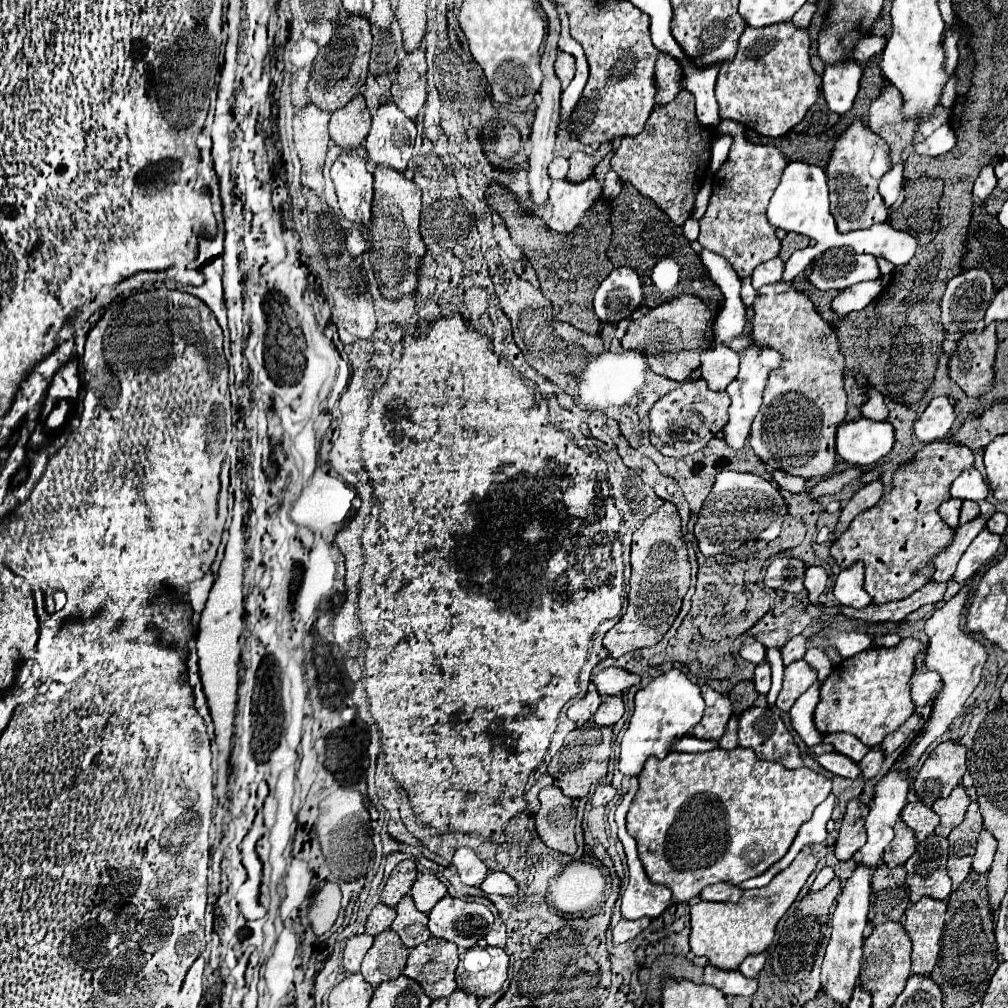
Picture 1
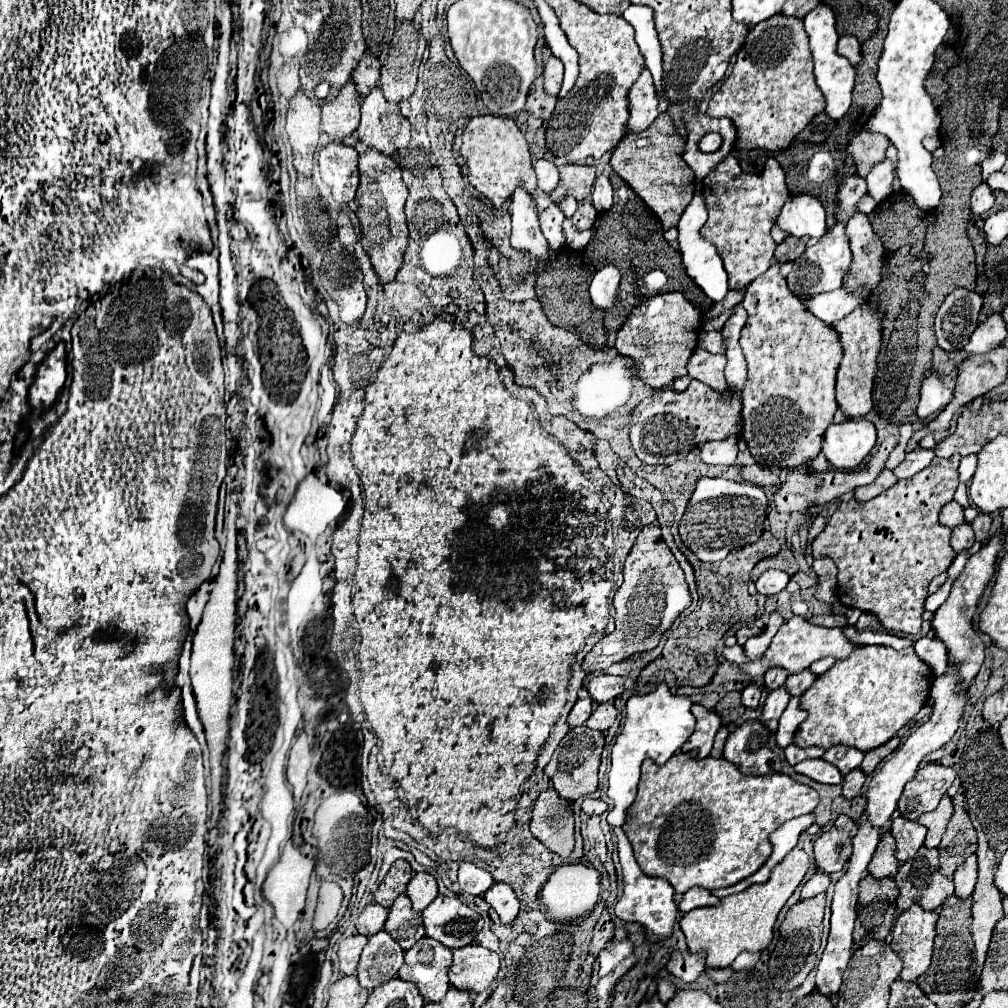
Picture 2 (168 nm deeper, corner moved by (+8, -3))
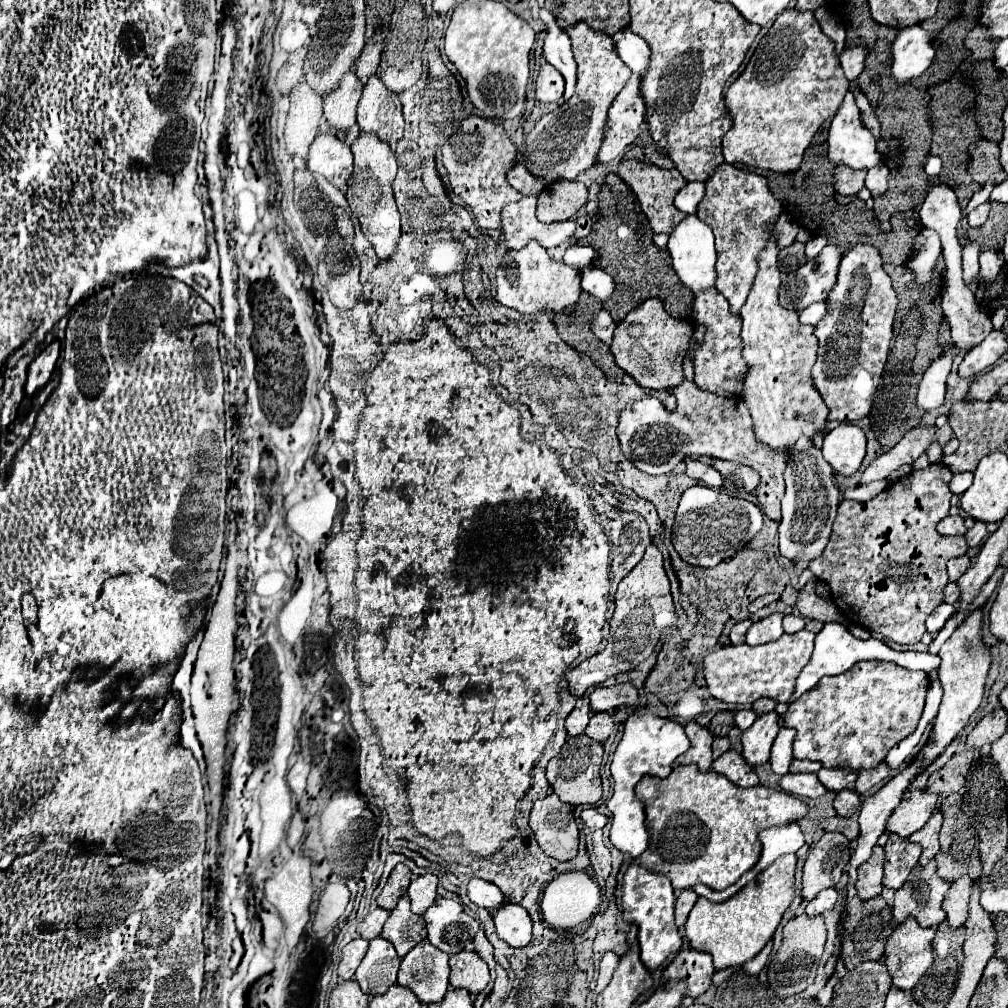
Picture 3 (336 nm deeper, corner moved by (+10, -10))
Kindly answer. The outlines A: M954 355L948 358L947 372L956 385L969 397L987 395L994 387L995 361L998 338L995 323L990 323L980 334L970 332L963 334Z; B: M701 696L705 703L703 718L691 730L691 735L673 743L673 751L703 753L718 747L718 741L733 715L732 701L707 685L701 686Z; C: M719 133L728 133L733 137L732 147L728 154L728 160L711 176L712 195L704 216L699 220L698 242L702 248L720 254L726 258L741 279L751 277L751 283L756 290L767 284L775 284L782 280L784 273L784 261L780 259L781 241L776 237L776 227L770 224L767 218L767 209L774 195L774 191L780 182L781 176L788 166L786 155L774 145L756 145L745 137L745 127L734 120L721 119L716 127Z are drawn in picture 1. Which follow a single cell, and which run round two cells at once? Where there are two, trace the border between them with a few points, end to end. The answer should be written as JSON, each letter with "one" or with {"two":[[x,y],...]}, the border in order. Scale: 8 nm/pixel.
{"A":"one","B":{"two":[[690,735],[699,739],[717,741]]},"C":{"two":[[778,257],[772,257],[767,262],[761,263],[751,273],[751,277]]}}

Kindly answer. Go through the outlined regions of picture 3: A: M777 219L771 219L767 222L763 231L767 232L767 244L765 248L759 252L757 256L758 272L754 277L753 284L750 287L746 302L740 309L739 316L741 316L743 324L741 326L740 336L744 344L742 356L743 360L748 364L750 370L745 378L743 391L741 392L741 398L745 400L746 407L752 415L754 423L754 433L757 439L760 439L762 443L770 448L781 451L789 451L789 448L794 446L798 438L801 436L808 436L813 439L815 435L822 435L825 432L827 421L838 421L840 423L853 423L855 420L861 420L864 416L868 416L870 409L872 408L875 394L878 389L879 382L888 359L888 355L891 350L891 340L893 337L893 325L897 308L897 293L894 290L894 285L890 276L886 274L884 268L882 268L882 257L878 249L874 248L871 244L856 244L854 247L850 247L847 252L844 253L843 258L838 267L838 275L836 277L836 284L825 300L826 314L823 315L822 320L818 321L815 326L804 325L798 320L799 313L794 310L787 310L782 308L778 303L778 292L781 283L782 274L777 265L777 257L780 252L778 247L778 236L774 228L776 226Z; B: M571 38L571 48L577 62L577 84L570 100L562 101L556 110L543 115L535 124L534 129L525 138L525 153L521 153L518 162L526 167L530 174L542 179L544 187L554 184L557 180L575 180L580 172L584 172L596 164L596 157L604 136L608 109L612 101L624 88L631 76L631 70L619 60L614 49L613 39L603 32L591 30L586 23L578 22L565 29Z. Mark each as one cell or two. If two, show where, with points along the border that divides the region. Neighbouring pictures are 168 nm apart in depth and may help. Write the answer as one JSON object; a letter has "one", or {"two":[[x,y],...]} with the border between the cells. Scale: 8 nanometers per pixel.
{"A":{"two":[[814,326],[817,349],[810,378],[812,387],[828,409],[827,420]]},"B":"one"}

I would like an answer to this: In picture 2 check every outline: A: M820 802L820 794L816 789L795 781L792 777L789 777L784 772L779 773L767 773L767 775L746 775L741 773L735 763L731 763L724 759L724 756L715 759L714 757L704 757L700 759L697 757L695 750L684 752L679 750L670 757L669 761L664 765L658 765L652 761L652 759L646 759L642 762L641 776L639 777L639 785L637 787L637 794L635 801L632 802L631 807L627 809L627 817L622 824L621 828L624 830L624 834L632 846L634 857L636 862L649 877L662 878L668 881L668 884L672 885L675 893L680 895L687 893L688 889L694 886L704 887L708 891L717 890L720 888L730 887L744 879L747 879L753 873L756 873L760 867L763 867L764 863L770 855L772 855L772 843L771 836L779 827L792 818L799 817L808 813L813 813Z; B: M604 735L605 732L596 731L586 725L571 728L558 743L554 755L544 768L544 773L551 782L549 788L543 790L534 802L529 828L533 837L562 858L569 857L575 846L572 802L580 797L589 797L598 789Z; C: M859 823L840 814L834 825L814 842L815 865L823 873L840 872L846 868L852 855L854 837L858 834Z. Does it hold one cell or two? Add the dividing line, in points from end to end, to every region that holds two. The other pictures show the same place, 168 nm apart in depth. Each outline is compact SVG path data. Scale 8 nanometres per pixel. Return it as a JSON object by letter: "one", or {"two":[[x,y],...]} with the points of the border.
{"A":"one","B":{"two":[[550,785],[563,798],[567,798],[571,802]]},"C":"one"}

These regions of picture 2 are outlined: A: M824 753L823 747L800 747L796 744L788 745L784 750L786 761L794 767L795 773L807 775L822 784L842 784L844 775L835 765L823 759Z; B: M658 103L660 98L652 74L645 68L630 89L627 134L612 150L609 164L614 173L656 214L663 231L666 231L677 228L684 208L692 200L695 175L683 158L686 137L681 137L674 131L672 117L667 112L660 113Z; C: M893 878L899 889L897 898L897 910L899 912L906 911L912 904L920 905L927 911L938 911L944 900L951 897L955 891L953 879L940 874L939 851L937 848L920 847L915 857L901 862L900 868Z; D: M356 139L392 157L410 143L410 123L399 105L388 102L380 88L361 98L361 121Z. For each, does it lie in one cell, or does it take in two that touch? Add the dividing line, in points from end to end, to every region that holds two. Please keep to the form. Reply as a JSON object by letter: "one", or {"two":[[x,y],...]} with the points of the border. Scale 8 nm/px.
{"A":{"two":[[822,758],[803,758],[792,765]]},"B":{"two":[[660,113],[642,130],[627,132]]},"C":"one","D":"one"}

